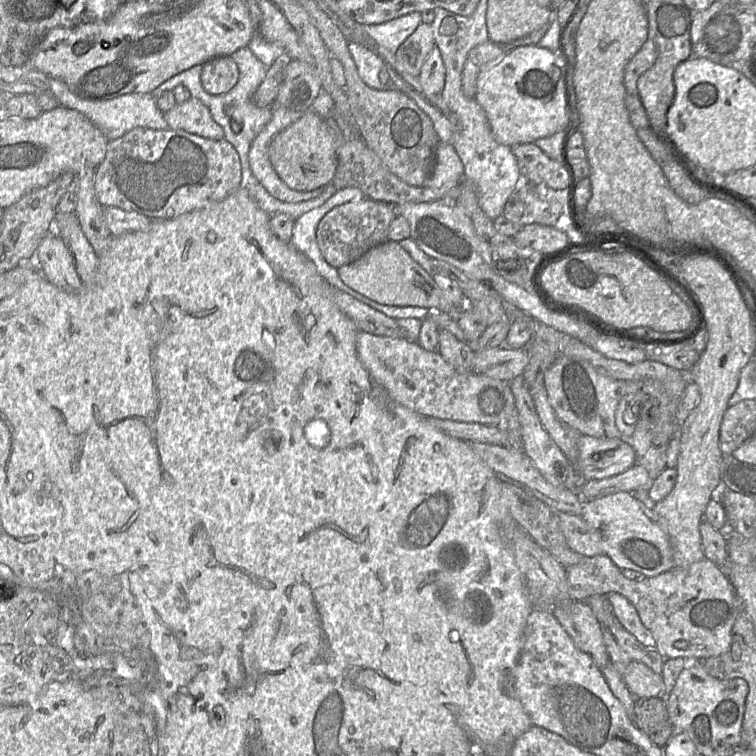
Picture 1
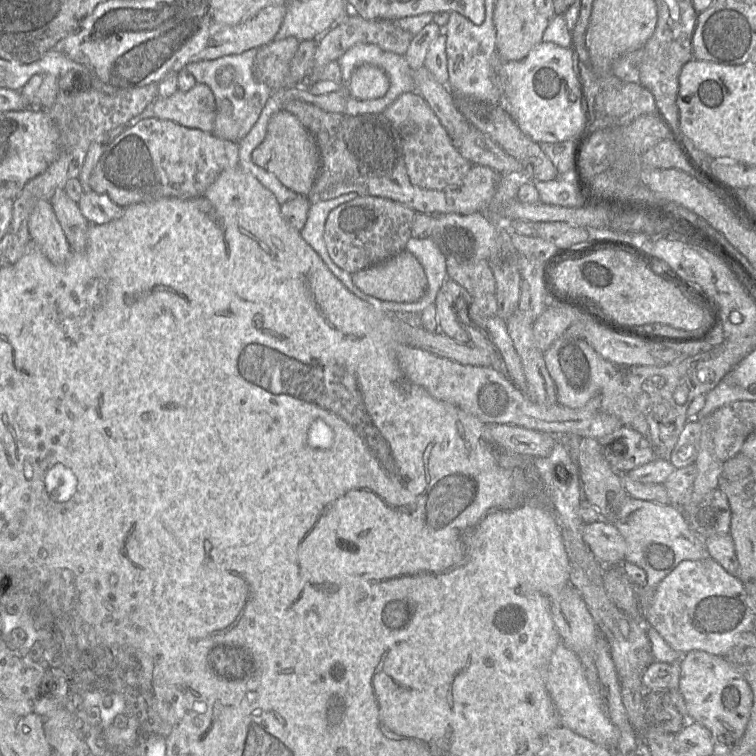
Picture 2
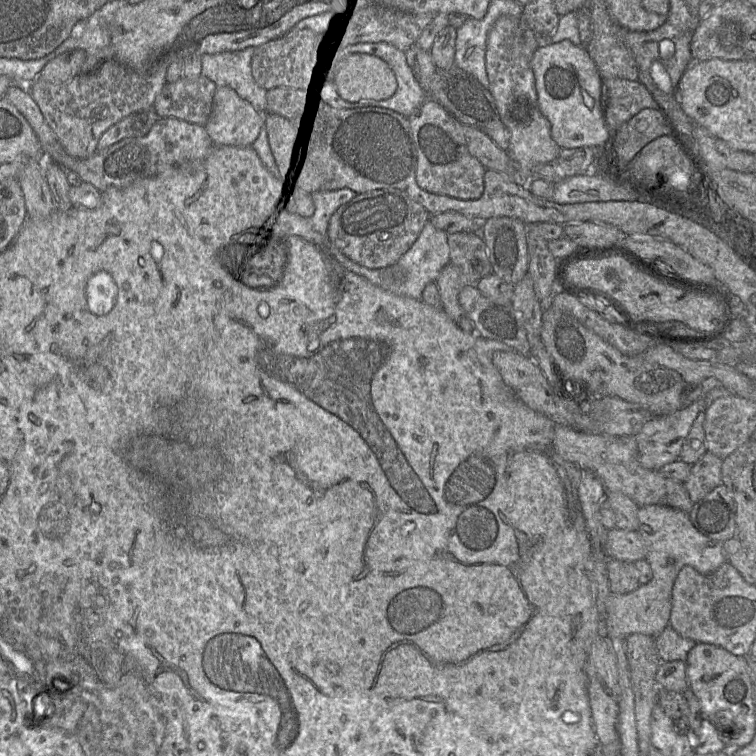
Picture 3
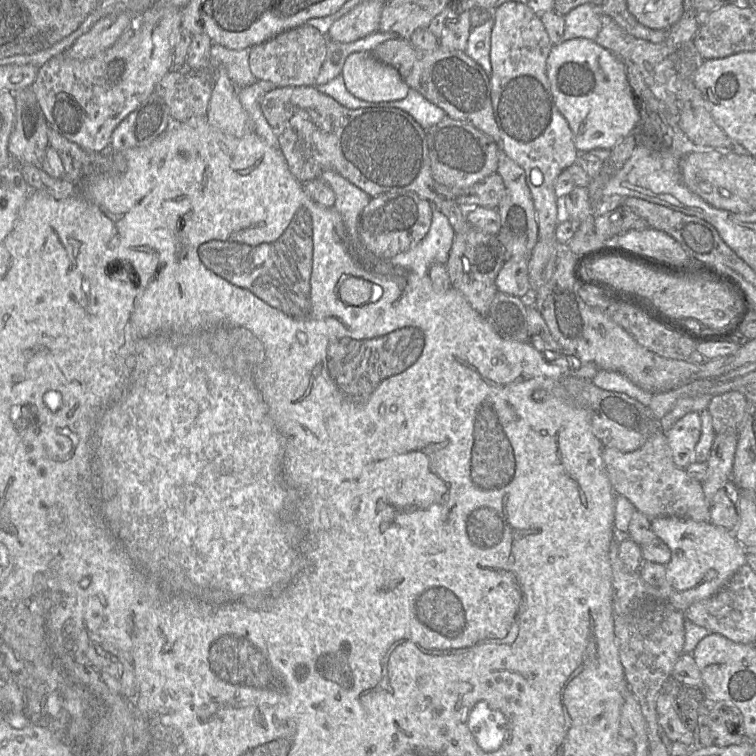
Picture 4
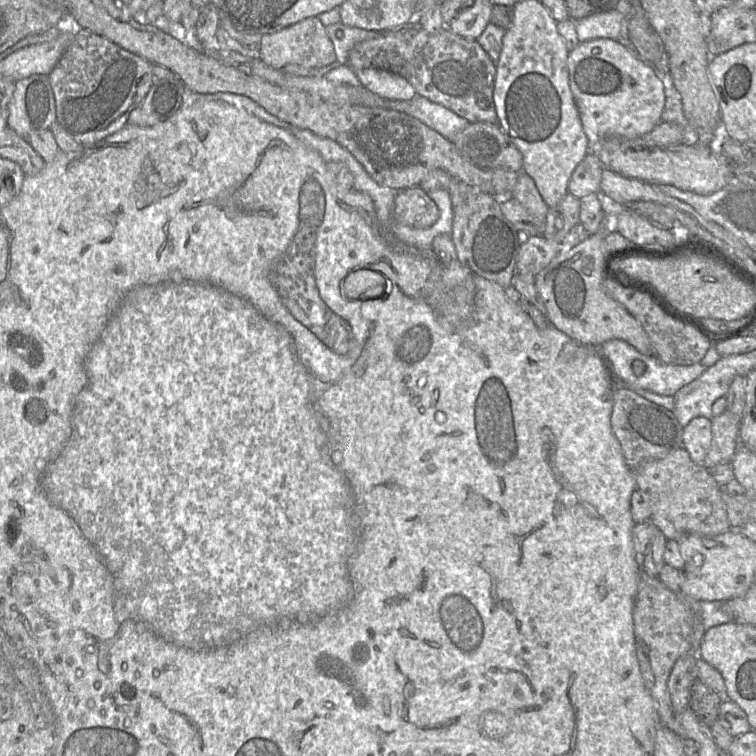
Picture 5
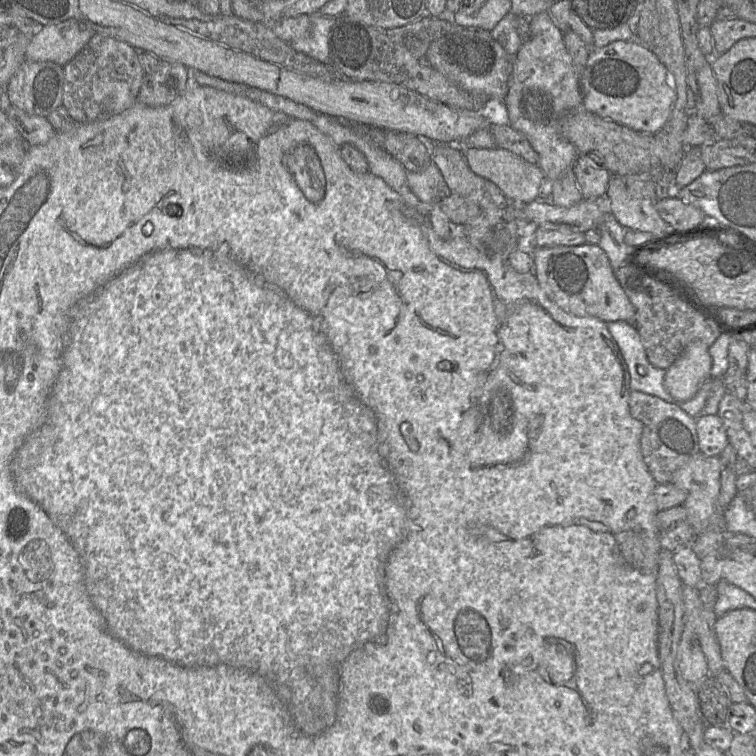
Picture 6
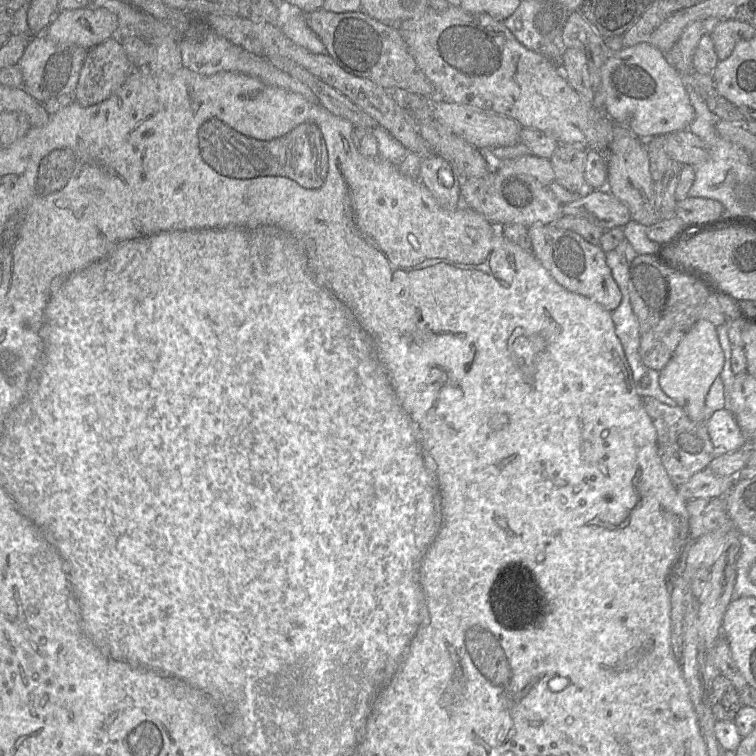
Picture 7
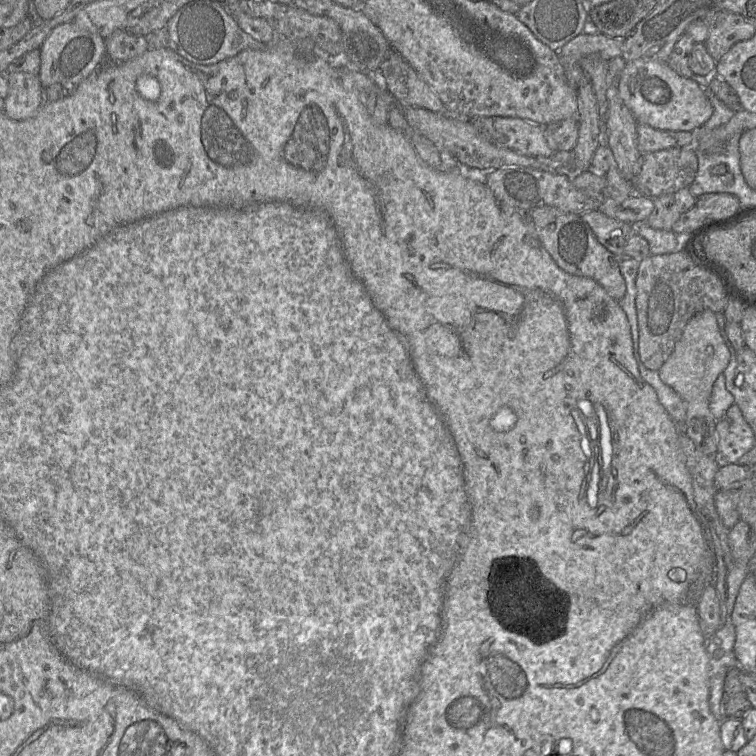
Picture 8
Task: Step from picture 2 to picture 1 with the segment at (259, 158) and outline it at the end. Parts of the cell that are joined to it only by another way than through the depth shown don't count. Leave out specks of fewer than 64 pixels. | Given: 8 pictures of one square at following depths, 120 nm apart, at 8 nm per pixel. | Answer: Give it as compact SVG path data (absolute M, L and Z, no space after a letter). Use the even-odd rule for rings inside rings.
M306 111L274 137L269 147L269 159L279 178L290 189L301 192L322 189L330 184L337 166L334 130L327 120Z

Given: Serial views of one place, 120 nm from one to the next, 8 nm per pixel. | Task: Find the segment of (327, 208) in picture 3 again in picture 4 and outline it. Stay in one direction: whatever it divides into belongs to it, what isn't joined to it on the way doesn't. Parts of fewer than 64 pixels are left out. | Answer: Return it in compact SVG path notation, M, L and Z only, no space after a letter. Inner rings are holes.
M324 172L320 179L333 190L335 195L333 207L342 216L351 245L357 246L359 218L364 208L370 202L371 197L335 172Z

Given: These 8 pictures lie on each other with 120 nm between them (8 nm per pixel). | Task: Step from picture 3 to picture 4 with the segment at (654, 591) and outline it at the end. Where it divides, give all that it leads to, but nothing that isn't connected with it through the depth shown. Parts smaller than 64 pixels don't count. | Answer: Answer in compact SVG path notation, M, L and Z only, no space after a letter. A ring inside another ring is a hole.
M659 517L651 520L651 527L656 537L662 540L671 550L671 560L666 564L664 581L654 586L660 591L660 600L670 603L675 609L685 611L692 604L708 599L716 594L746 564L746 551L736 540L733 532L711 523L696 522L679 517Z

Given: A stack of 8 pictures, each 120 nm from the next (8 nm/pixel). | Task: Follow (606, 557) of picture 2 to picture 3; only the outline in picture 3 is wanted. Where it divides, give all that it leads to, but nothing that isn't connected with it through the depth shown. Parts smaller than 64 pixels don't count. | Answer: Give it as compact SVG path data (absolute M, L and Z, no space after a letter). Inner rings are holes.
M613 528L607 531L604 552L609 559L635 562L645 560L647 550L637 532Z

